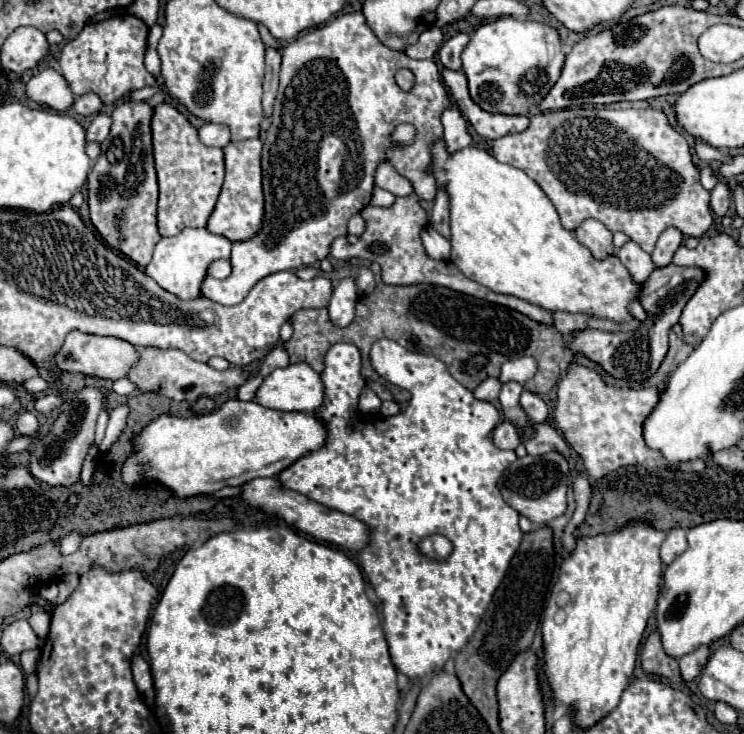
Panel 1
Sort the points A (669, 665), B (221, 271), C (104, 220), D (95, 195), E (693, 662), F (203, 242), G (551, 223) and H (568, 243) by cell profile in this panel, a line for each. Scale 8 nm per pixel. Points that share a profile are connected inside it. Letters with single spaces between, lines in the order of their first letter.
A
B
C D
E
F
G H

